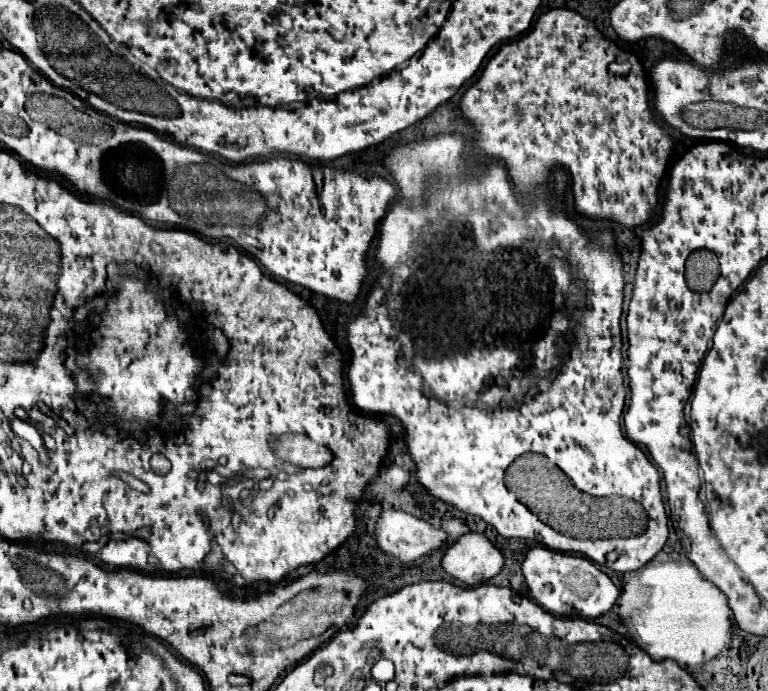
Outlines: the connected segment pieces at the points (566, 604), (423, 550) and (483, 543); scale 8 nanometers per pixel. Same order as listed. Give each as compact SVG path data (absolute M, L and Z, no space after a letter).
M534 546L526 552L526 558L522 562L522 574L526 586L530 588L530 596L544 610L558 616L566 616L568 612L572 612L578 618L598 618L614 606L620 594L612 580L604 572L600 572L596 564L588 558L556 552L544 546Z
M384 510L376 518L374 538L384 554L406 564L440 548L446 534L406 512Z
M464 534L448 544L442 556L442 568L466 586L482 584L494 578L504 566L502 552L482 534Z

